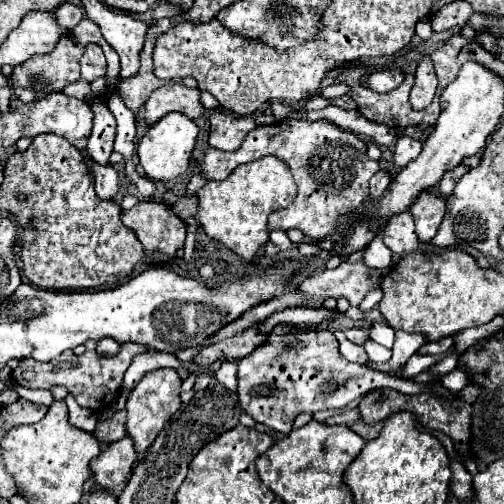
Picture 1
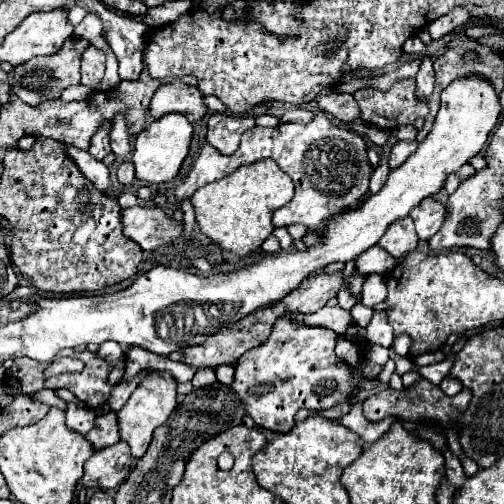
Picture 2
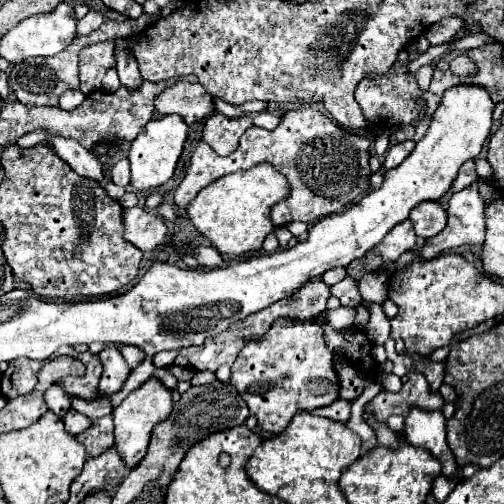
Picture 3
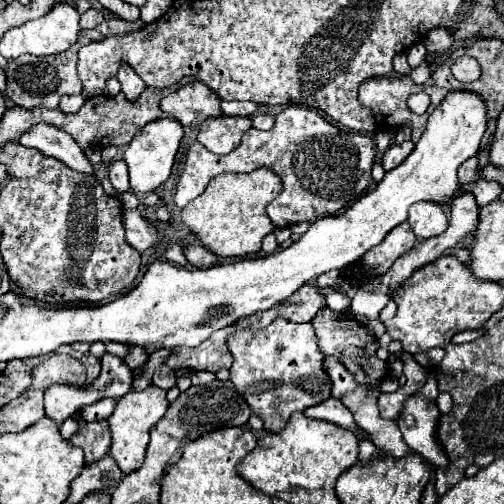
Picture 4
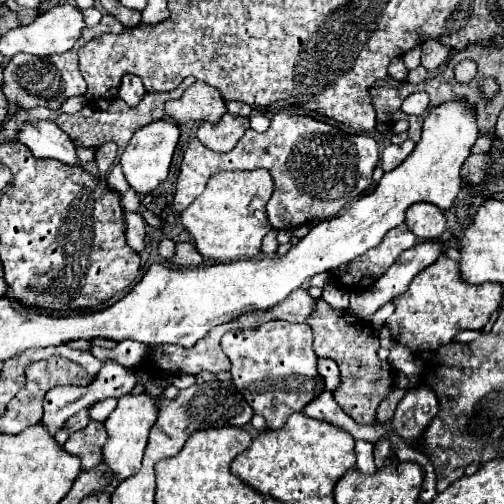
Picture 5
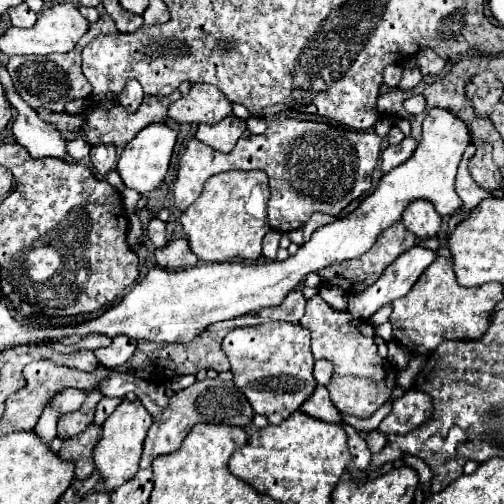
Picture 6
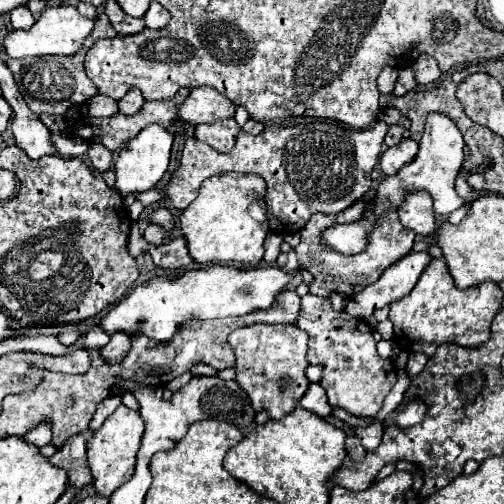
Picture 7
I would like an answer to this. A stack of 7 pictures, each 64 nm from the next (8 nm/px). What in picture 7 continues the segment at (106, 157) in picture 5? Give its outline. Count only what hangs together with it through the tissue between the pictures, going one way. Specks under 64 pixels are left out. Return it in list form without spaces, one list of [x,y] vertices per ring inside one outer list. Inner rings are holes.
[[[90,144],[86,154],[98,172],[106,172],[112,164],[112,152],[108,148],[104,148],[102,144]]]

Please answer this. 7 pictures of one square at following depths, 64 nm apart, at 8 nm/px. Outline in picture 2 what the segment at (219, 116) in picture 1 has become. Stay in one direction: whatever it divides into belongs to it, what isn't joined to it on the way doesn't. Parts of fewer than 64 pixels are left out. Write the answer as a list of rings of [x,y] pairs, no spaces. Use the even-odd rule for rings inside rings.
[[[212,114],[208,118],[206,140],[220,154],[236,152],[240,136],[254,126],[254,116],[236,116],[236,114]]]

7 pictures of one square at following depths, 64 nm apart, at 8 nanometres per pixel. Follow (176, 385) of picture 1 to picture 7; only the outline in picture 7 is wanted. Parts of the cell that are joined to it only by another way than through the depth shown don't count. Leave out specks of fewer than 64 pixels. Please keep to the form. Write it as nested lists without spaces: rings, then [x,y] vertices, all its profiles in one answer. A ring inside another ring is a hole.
[[[118,406],[104,424],[94,432],[94,436],[88,440],[88,468],[92,472],[94,488],[100,496],[110,496],[118,486],[122,486],[126,480],[130,480],[134,472],[136,452],[140,448],[140,438],[144,434],[144,422],[136,410],[128,410],[126,406]]]

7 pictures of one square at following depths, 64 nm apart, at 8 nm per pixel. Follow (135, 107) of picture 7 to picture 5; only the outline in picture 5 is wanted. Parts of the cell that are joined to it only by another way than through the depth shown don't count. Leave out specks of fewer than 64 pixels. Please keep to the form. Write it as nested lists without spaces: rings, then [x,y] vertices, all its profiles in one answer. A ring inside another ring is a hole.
[[[124,76],[120,88],[118,88],[118,98],[122,98],[130,108],[138,106],[138,102],[142,100],[142,96],[146,94],[144,86],[140,84],[138,76]]]

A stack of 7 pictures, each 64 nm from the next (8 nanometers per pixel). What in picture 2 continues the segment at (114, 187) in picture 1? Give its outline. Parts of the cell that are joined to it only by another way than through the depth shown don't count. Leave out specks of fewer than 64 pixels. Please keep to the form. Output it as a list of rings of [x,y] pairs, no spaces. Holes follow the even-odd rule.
[[[64,144],[64,152],[78,166],[82,176],[86,176],[90,182],[94,182],[94,186],[100,192],[110,190],[110,172],[108,172],[108,166],[104,166],[100,160],[94,160],[88,150],[80,150],[80,148],[72,146],[72,144]]]

